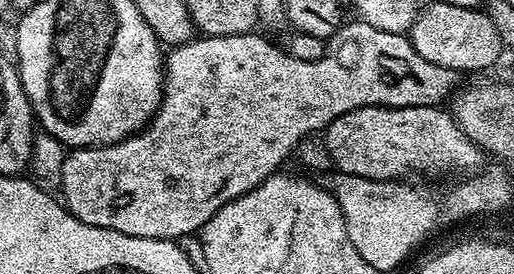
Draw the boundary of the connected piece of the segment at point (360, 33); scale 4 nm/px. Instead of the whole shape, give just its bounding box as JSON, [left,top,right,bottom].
[57,22,460,241]

